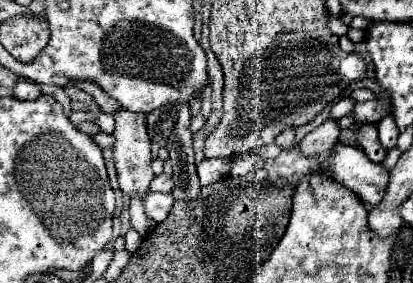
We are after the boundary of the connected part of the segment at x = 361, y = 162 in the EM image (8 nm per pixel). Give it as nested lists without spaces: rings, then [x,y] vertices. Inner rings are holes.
[[[336,142],[324,158],[318,158],[318,162],[322,172],[356,192],[366,206],[374,206],[382,200],[388,172],[380,164],[370,162],[360,148]]]

